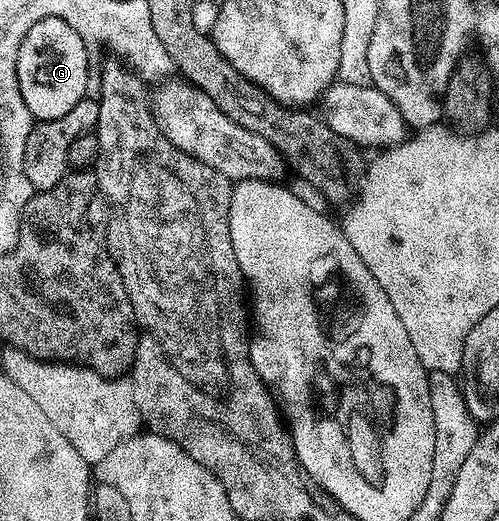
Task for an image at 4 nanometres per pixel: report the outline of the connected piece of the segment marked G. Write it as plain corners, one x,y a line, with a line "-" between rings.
47,16
34,22
34,26
30,26
30,30
22,38
16,55
16,73
18,74
18,86
22,90
22,102
26,102
33,118
37,121
62,118
62,114
74,110
74,106
78,106
78,102
89,95
88,51
90,51
89,45
66,21

